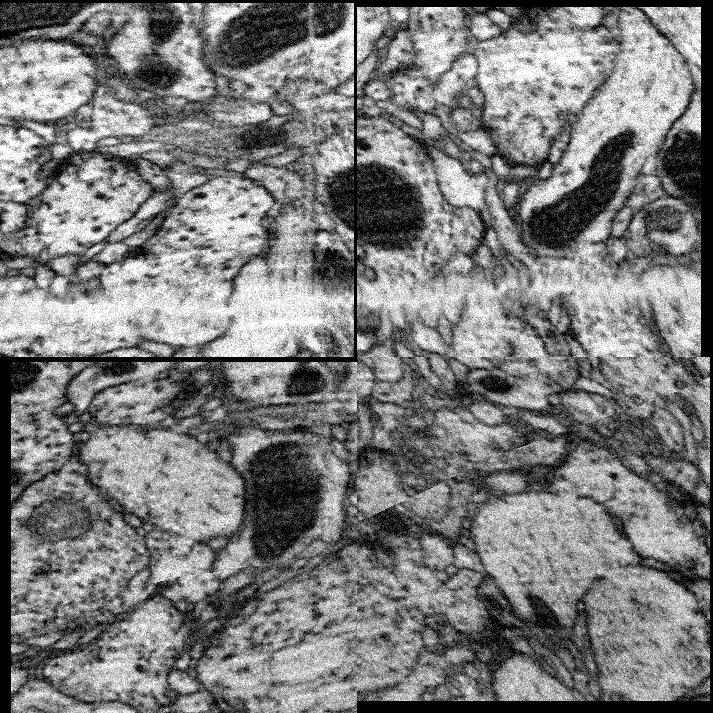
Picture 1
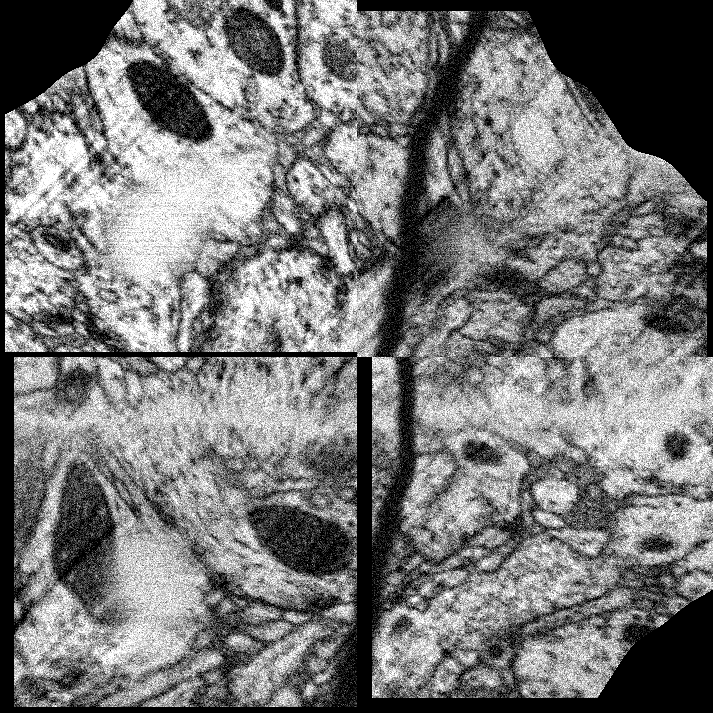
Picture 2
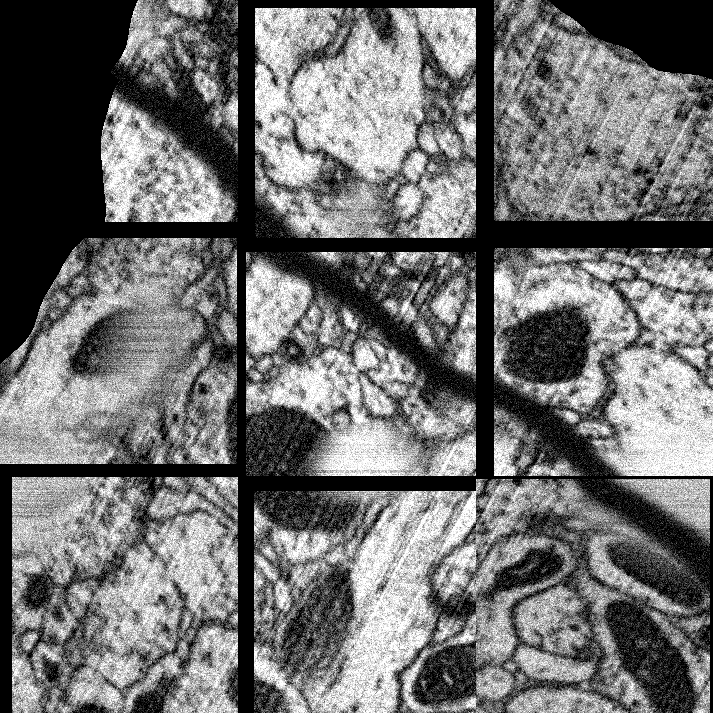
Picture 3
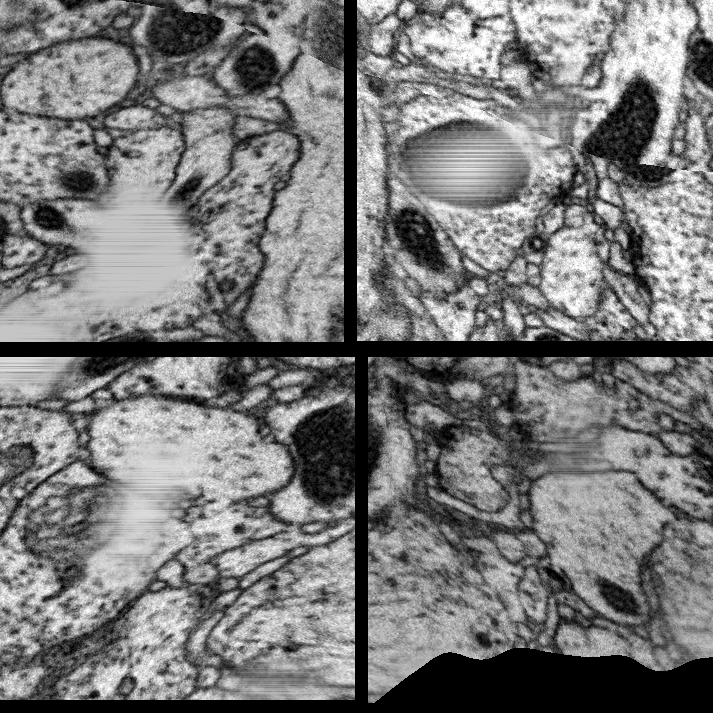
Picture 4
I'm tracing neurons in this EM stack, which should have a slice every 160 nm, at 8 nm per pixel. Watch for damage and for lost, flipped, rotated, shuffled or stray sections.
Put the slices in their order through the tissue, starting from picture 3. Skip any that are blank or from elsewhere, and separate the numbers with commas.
3, 4, 1, 2

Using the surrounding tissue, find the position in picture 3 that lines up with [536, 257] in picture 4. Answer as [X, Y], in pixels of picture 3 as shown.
[309, 347]

